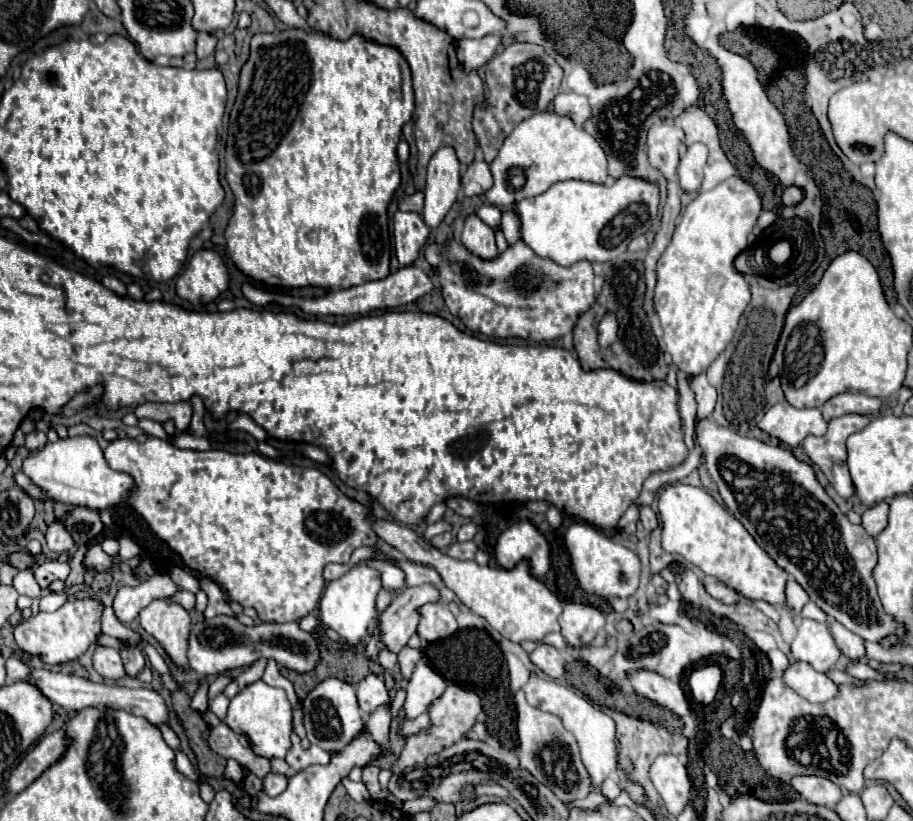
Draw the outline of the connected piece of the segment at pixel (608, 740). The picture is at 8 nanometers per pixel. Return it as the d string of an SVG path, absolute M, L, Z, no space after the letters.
M536 674L530 676L528 684L524 686L524 692L526 692L526 700L532 706L540 706L540 710L562 718L564 726L578 740L582 764L588 770L588 776L592 782L592 792L600 792L600 784L606 780L608 774L612 774L616 770L616 724L614 724L614 720L608 714L604 714L598 706L594 706L588 696L584 696L564 684L538 678Z

